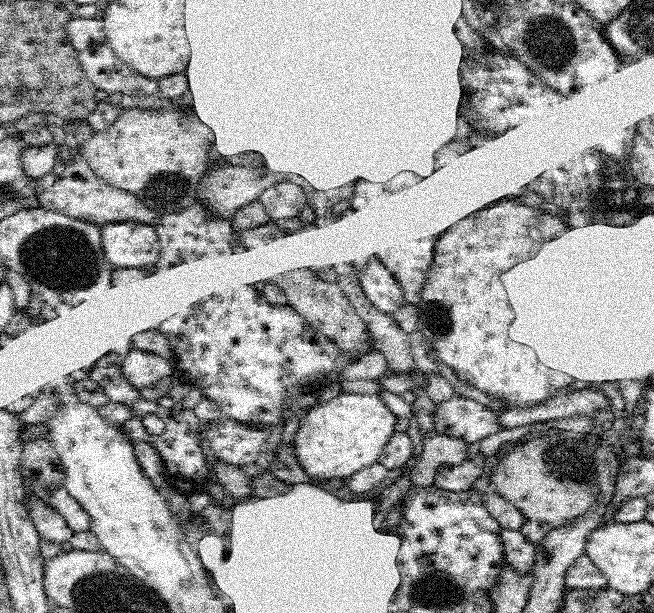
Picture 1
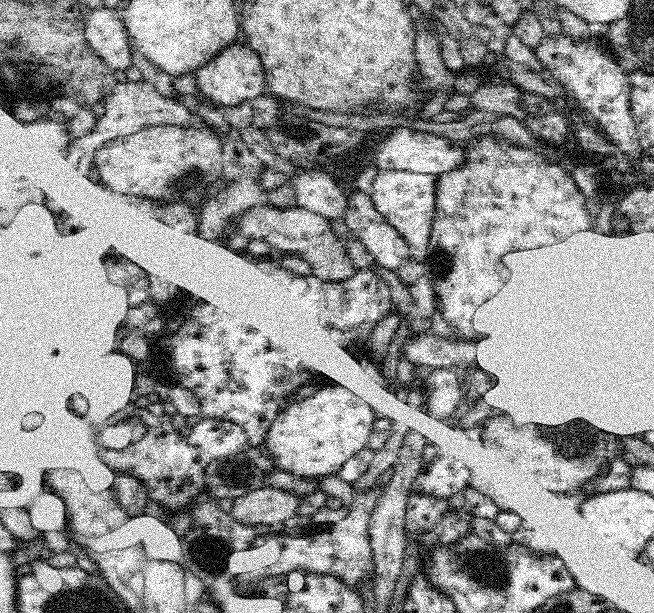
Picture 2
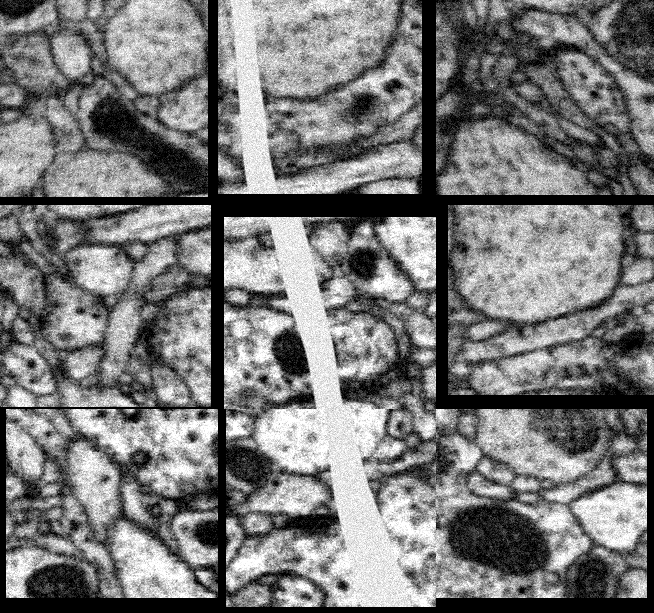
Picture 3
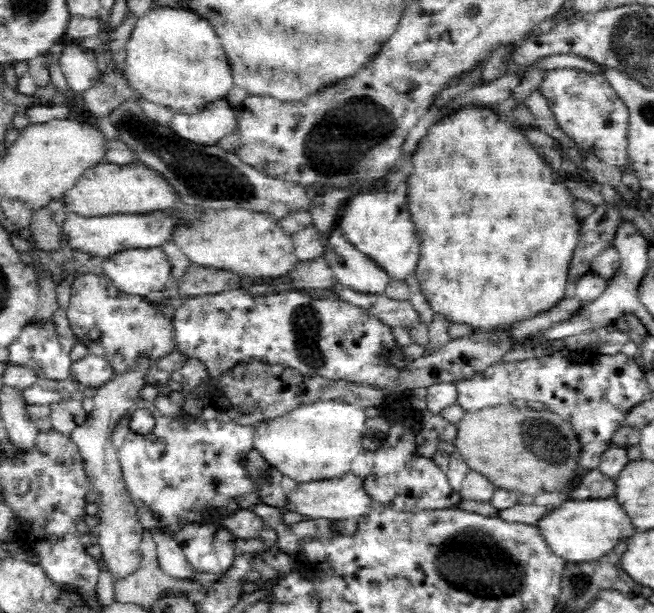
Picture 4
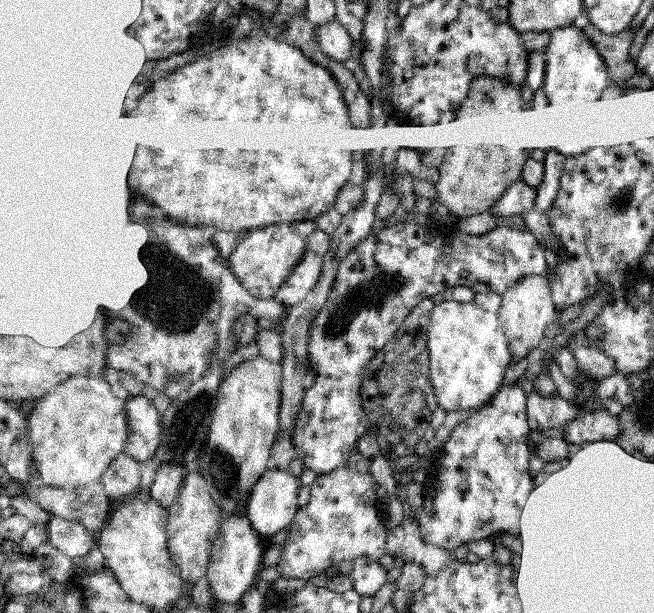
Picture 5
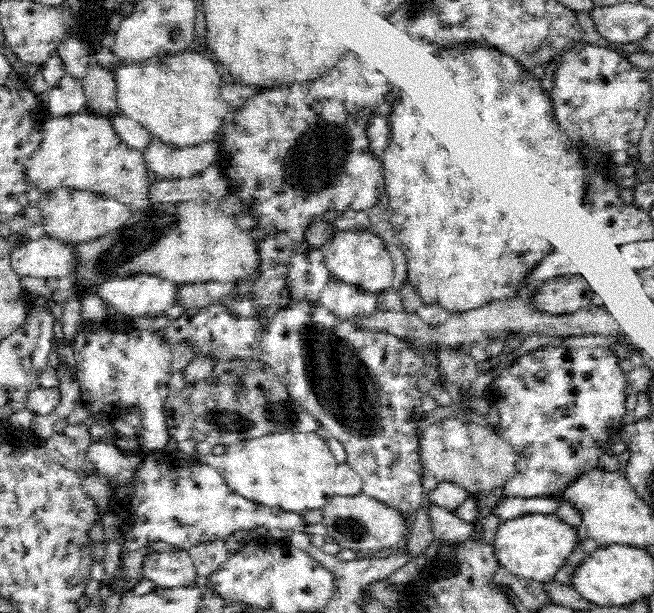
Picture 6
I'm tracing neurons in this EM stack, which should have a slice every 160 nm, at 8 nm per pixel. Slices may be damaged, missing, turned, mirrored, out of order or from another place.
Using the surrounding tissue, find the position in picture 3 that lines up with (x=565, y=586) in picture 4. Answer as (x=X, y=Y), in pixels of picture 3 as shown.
(x=584, y=566)

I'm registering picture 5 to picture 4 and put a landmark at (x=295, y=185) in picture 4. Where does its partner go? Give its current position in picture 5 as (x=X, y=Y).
(x=203, y=338)

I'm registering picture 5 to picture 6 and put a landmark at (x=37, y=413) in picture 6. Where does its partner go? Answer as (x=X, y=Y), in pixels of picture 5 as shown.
(x=380, y=595)

